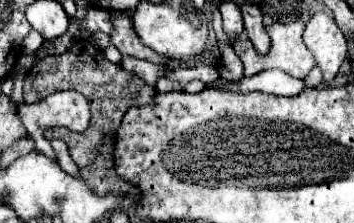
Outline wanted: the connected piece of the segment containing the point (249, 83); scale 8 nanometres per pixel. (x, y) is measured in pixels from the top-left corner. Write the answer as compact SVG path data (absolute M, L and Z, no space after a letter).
M269 69L261 71L259 75L253 77L243 77L239 81L231 81L225 85L217 85L221 91L235 91L235 93L249 93L249 91L263 91L263 93L275 93L275 95L297 95L305 83L301 79L289 77L287 73L279 69Z

